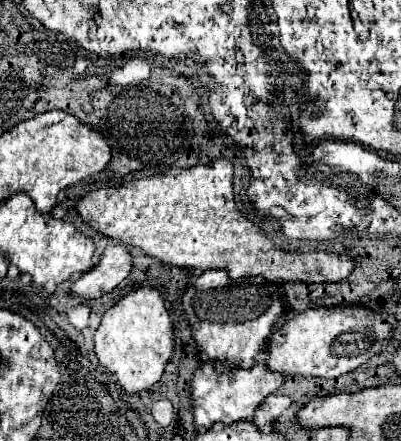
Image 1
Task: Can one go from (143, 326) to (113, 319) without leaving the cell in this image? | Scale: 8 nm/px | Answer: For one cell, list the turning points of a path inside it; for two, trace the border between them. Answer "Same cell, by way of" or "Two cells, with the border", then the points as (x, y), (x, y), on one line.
Same cell, by way of (128, 327)

